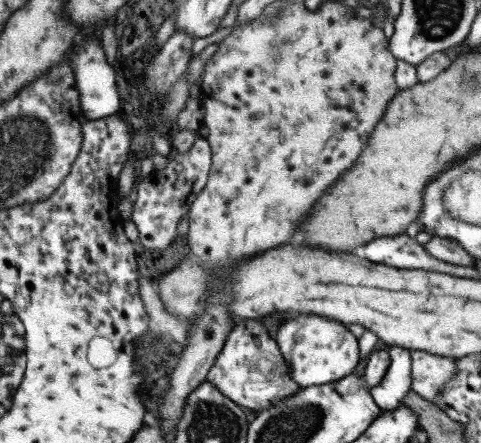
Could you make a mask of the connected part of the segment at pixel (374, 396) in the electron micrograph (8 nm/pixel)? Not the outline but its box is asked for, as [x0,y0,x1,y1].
[367,345,410,412]

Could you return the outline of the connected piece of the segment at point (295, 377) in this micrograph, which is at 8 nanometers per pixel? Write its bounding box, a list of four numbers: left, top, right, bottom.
[273,316,361,389]

